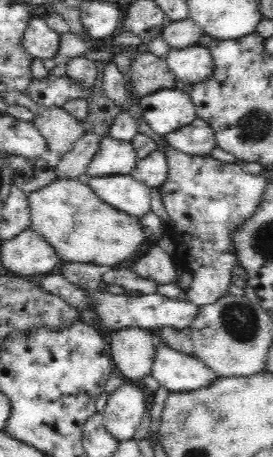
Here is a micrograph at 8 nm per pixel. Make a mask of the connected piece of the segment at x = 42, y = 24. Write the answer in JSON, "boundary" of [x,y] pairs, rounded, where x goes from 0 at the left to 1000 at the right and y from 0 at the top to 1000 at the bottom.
{"boundary":[[[139,35],[114,37],[81,72],[73,105],[117,123],[117,129],[176,131],[198,127],[212,107],[216,77],[168,57],[168,48]]]}

